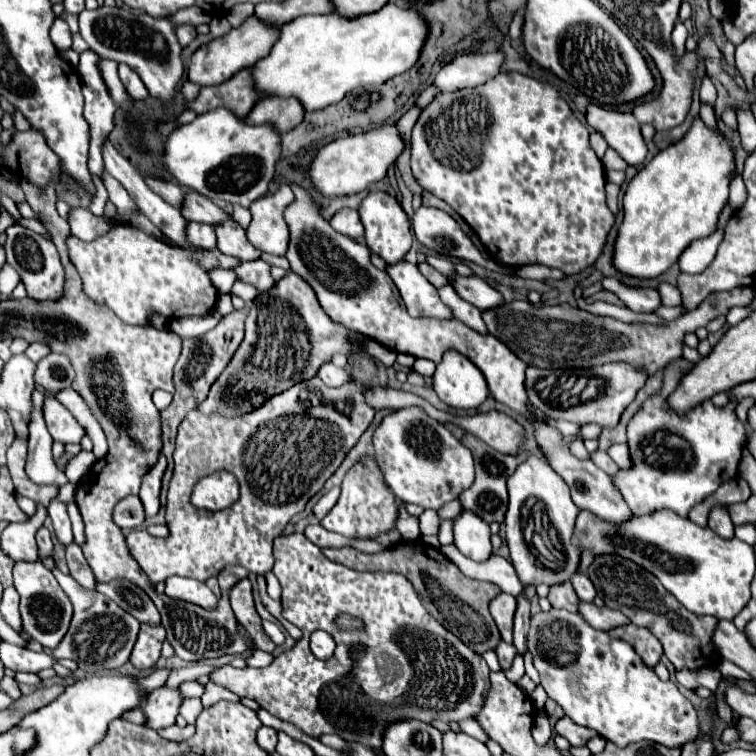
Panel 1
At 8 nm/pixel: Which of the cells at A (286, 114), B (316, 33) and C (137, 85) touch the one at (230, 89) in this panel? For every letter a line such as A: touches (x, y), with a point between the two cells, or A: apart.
A: touches (252, 107)
B: touches (252, 82)
C: apart

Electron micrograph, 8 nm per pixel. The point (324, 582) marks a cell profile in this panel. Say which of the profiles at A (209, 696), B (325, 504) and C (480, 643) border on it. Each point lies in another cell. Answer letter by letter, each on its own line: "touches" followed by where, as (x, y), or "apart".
A: touches (226, 688)
B: apart
C: touches (413, 589)

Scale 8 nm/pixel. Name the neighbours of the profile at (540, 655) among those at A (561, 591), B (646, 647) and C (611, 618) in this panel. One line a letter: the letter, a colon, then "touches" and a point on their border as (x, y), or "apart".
A: touches (566, 608)
B: touches (632, 646)
C: touches (590, 624)

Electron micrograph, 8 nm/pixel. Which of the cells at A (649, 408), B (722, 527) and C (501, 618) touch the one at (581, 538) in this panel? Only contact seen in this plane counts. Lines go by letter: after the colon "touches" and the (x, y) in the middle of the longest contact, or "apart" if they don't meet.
A: touches (658, 511)
B: touches (718, 534)
C: apart

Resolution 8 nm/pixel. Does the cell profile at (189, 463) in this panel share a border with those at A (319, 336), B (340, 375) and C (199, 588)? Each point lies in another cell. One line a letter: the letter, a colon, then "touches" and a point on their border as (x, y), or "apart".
A: touches (255, 408)
B: touches (333, 386)
C: touches (185, 576)

